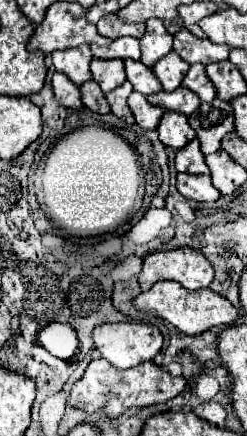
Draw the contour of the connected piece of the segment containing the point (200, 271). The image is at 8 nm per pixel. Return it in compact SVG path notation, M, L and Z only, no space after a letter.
M176 248L166 252L152 252L144 258L140 272L140 288L148 290L158 280L176 280L184 288L208 288L214 278L214 268L202 252L192 248Z

